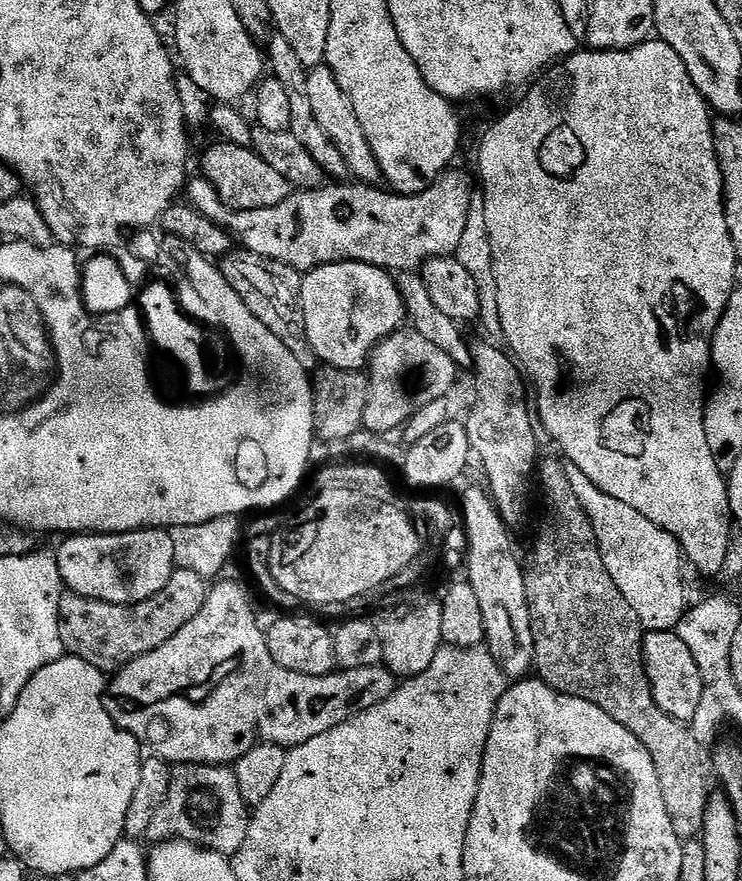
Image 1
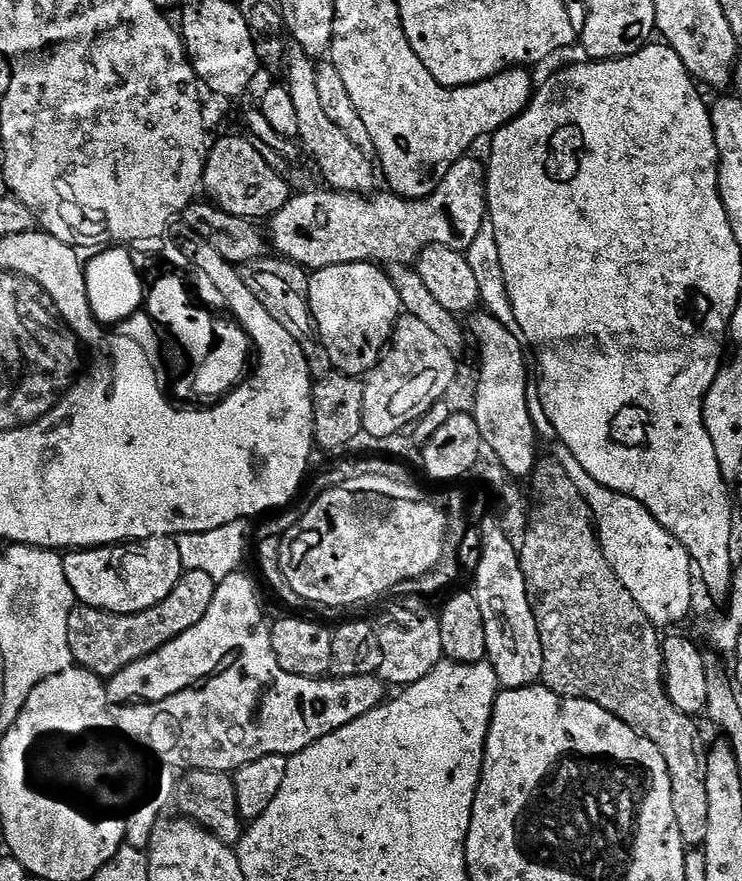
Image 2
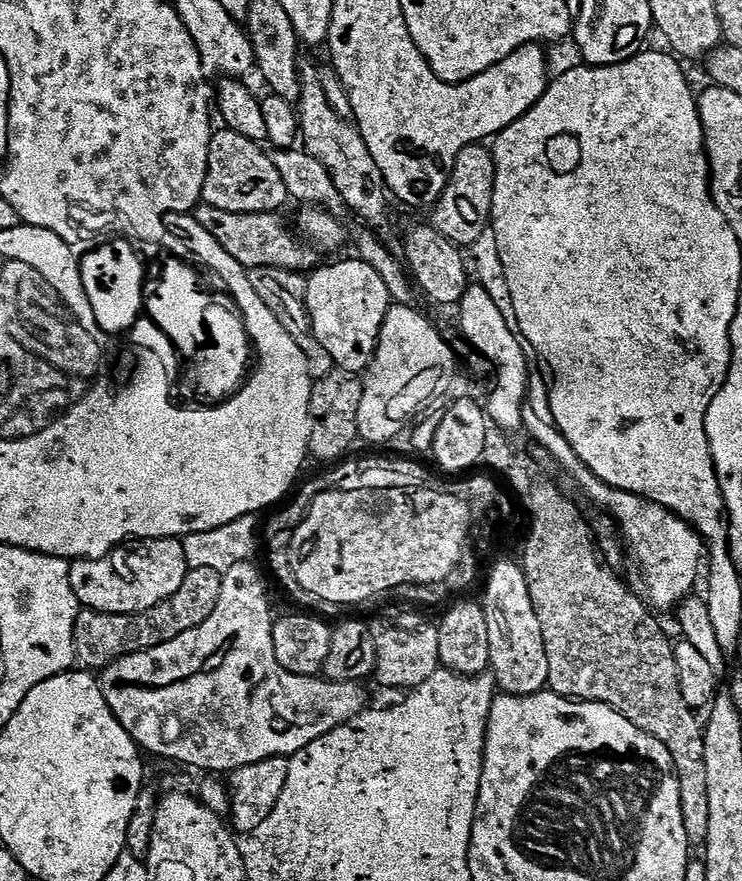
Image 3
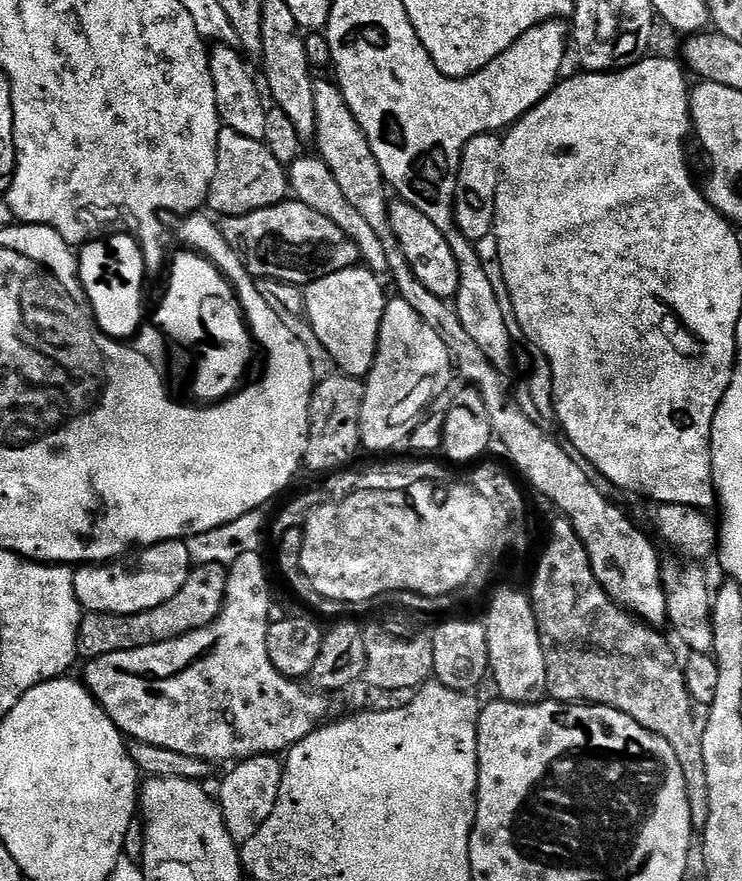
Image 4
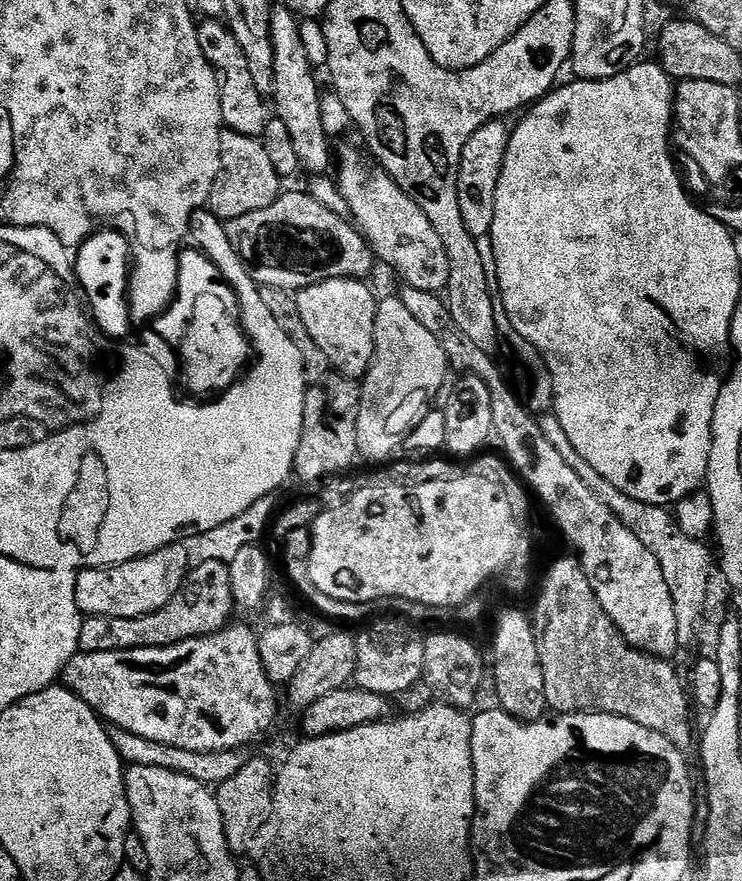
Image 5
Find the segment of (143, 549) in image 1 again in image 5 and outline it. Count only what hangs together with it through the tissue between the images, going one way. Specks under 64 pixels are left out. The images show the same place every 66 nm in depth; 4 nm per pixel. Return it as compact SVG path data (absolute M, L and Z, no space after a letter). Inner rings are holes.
M183 543L171 544L154 554L134 558L130 562L109 568L85 568L76 572L76 597L85 617L138 618L154 610L162 610L174 594L184 585L190 565Z

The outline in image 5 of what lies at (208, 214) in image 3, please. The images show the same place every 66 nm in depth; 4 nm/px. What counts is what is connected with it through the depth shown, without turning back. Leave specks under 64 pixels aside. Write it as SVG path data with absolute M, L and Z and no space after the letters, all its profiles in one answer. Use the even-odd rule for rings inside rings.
M307 191L281 193L279 199L266 209L227 221L226 229L240 257L249 265L256 264L252 275L258 285L265 289L280 289L294 294L322 281L365 279L376 263L375 251L367 237L347 217L328 210Z

